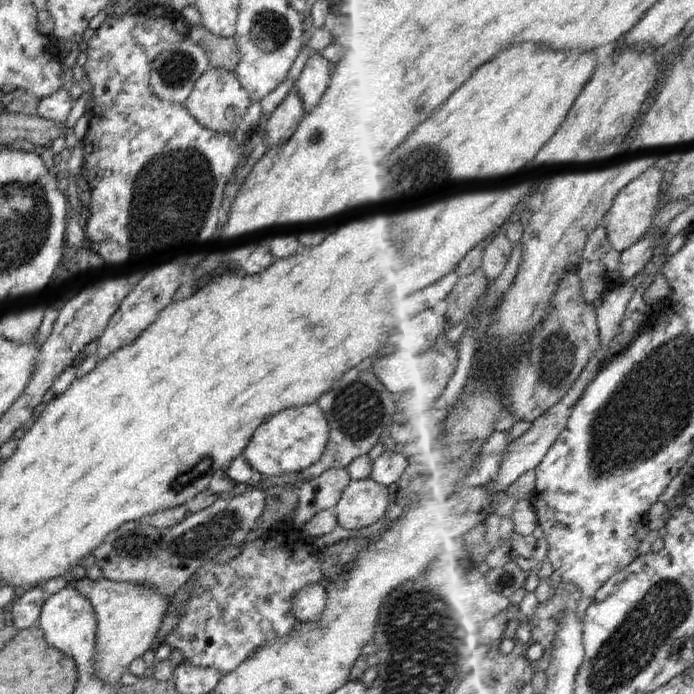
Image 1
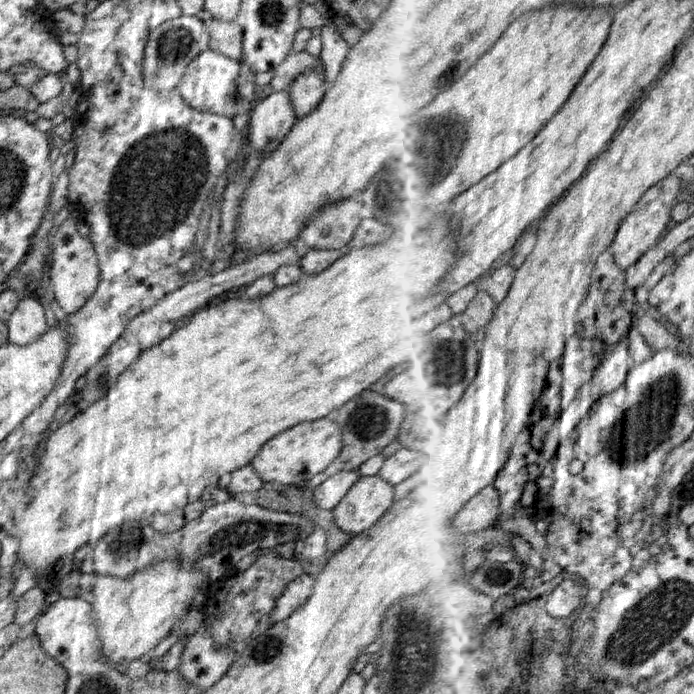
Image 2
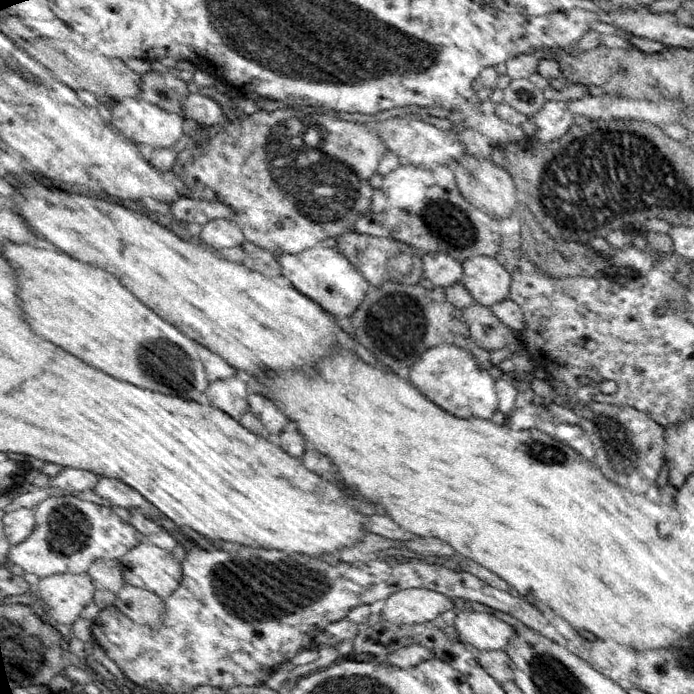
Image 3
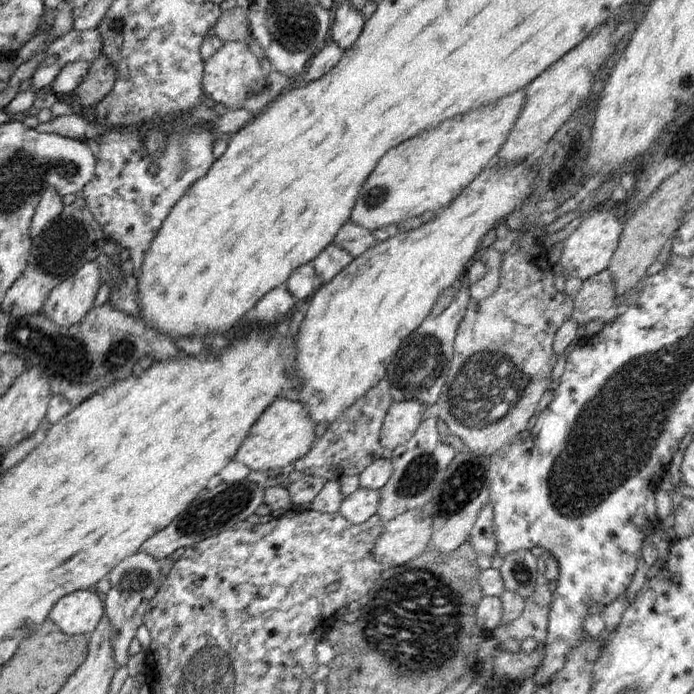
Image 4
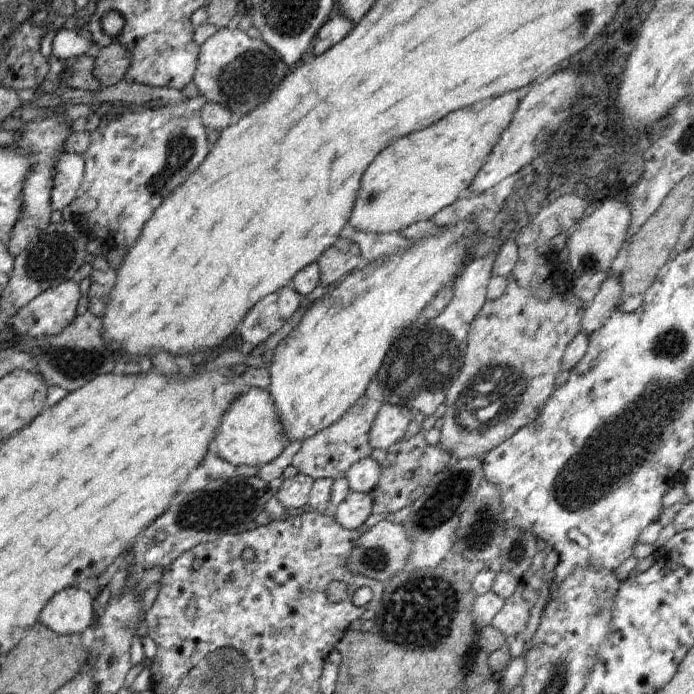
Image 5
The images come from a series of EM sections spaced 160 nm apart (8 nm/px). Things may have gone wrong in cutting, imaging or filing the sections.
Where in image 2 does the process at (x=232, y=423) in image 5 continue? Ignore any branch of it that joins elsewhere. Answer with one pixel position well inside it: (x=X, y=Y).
(x=292, y=458)

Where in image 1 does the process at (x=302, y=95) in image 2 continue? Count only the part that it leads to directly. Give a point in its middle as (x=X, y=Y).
(x=315, y=79)

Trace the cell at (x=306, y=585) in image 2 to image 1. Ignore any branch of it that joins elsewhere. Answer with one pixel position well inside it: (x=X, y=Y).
(x=308, y=605)

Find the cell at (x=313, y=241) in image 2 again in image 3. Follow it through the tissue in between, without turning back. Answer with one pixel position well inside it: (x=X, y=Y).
(x=231, y=395)

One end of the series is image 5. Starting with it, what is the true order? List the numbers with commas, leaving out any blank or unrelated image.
5, 4, 3, 1, 2

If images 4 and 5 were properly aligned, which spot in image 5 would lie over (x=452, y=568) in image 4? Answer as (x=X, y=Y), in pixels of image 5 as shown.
(x=448, y=568)

